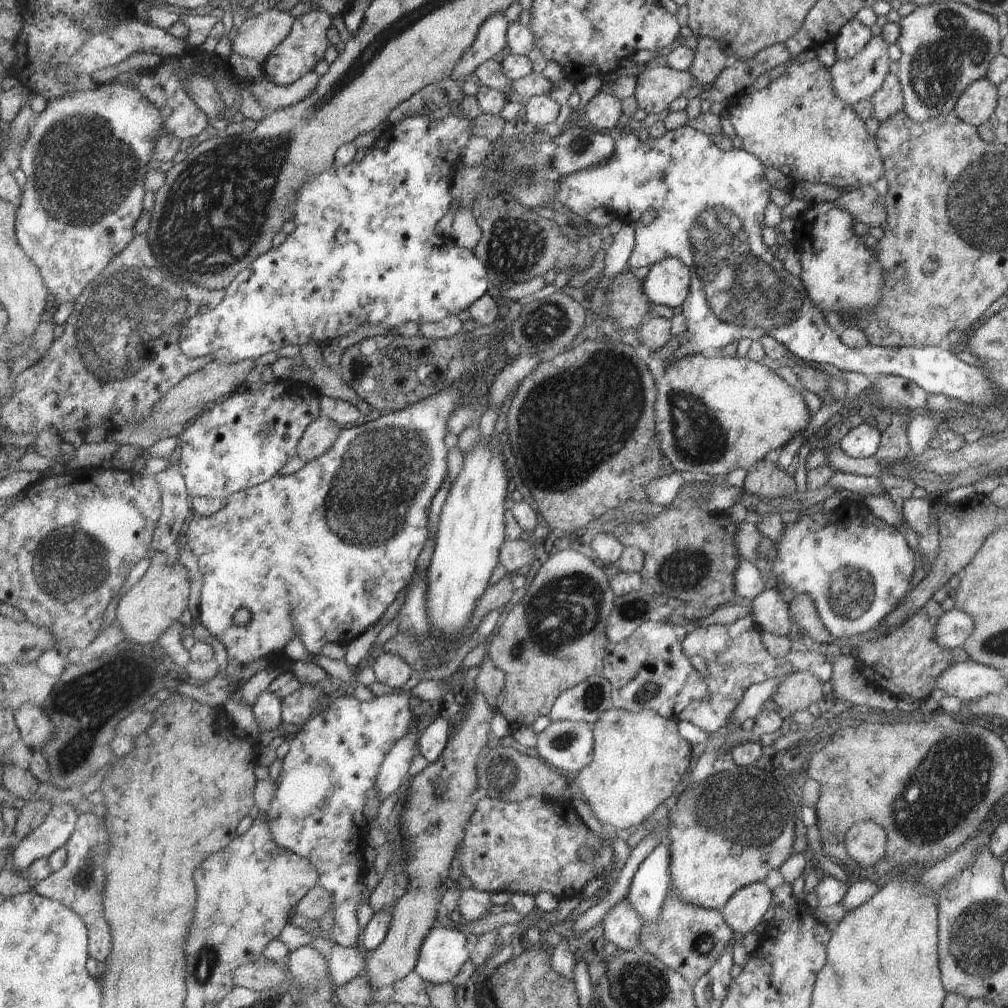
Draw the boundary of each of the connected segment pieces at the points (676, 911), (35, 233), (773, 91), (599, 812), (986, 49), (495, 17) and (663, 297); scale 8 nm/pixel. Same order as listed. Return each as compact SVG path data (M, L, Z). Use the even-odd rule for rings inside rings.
M672 890L666 898L662 920L656 924L644 924L642 950L661 958L670 968L683 974L691 985L695 985L717 964L718 958L730 946L732 940L733 929L725 921L721 911L688 904L680 898L676 890Z
M114 81L107 83L94 90L70 92L62 98L54 98L47 104L47 108L35 115L31 120L31 128L29 133L25 136L23 144L20 145L19 158L21 160L21 168L25 171L28 181L24 186L23 201L18 211L18 238L20 246L24 248L26 254L34 260L34 264L38 264L46 286L52 295L52 300L57 304L66 302L74 302L84 294L86 288L96 282L98 278L105 274L106 270L112 264L114 258L122 254L132 244L132 241L137 237L136 222L140 220L140 216L144 214L144 198L146 198L146 180L151 169L150 160L155 158L156 146L166 134L166 120L162 110L152 104L140 90L136 90L136 86L124 84L124 82Z
M792 57L788 60L783 67L786 71L768 84L767 87L760 90L746 90L744 94L738 94L738 100L734 104L734 97L729 97L727 101L726 110L730 113L729 119L734 126L737 135L742 139L743 149L749 151L750 154L754 154L766 168L777 168L782 171L782 174L787 175L792 182L799 182L800 180L806 180L815 184L827 184L833 187L838 187L844 190L855 189L861 186L868 186L876 182L884 176L884 166L882 156L878 152L878 146L876 146L875 138L866 130L866 124L864 120L860 120L854 112L854 108L850 104L844 104L832 90L832 78L830 76L830 70L822 66L822 62L818 62L818 58L808 60L805 62L799 62Z
M618 708L609 710L596 723L595 750L594 762L577 774L575 781L602 824L612 824L616 829L622 830L647 824L650 819L658 816L662 804L672 798L678 786L682 784L686 772L692 766L694 756L692 744L680 734L678 721L666 718L652 708L639 713Z
M934 2L918 6L908 16L901 18L900 37L897 45L902 56L898 62L898 78L903 92L904 112L912 122L926 122L942 114L954 112L957 99L970 84L986 77L992 60L1001 54L1000 26L992 15L977 11L968 5L950 2Z
M506 12L492 14L482 26L474 46L466 52L462 62L458 64L452 79L460 81L460 78L474 74L485 62L498 58L500 52L508 48L510 26L511 22Z
M667 258L650 267L644 281L650 300L672 308L684 306L691 293L692 270L682 259Z

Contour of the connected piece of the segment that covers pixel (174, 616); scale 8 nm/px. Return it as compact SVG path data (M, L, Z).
M156 552L146 575L119 602L116 619L130 644L138 644L139 647L159 642L174 624L180 623L180 618L189 609L192 592L190 570L182 562L173 565L170 555Z

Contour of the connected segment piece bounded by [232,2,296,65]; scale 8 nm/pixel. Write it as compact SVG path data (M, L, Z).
M270 3L268 10L247 19L238 38L232 40L232 52L266 64L273 52L293 33L296 18Z

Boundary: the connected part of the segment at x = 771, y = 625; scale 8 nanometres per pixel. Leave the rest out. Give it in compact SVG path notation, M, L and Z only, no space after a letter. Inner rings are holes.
M776 587L763 590L751 602L752 618L757 628L776 636L791 637L794 624L788 614L789 604Z

